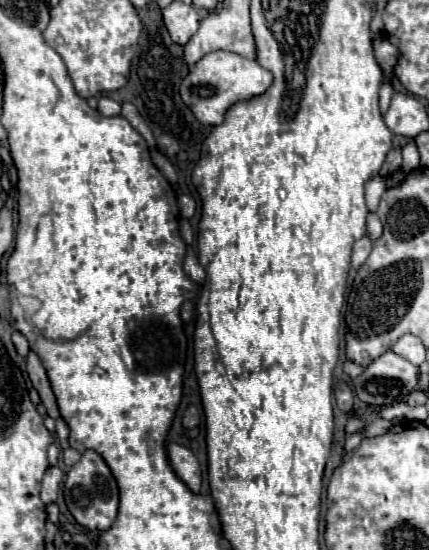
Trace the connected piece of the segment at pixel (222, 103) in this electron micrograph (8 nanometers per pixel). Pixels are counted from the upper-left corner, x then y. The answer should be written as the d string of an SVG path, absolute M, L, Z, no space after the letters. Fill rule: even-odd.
M217 50L203 56L193 66L193 70L187 74L187 78L181 84L181 98L193 110L195 118L201 124L217 126L225 120L225 114L233 104L265 94L271 84L273 84L273 74L261 68L255 60L247 60L233 52Z

